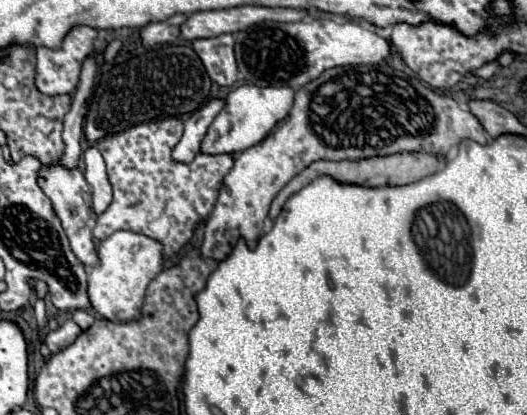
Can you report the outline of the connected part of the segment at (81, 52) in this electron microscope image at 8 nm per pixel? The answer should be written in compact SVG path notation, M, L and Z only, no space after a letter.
M73 26L63 38L59 48L37 48L37 64L35 64L35 86L39 92L47 96L73 94L79 82L79 70L83 60L93 52L93 42L97 38L97 30L91 26Z

